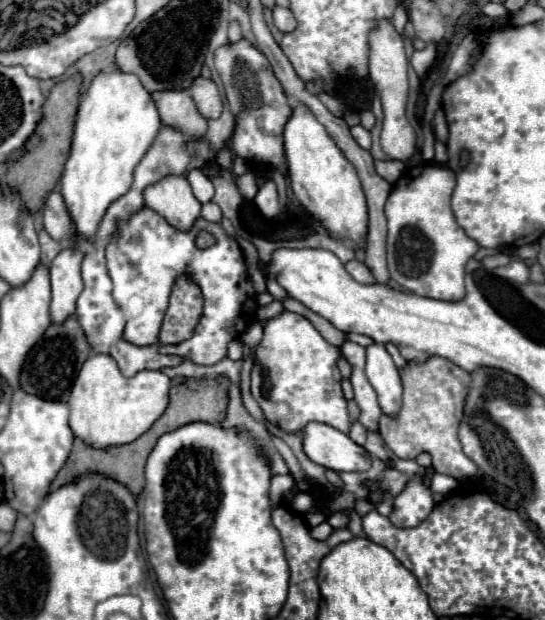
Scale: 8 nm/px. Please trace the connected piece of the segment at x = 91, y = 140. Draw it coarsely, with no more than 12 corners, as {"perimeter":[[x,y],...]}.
{"perimeter":[[113,69],[81,99],[61,195],[79,247],[129,191],[161,119]]}

